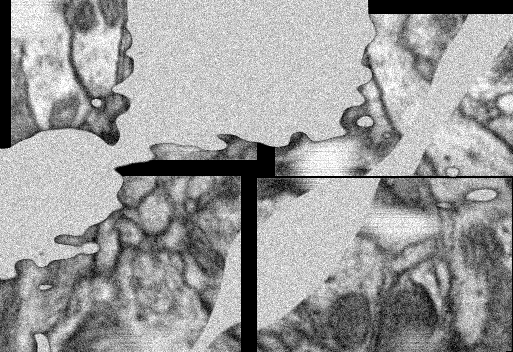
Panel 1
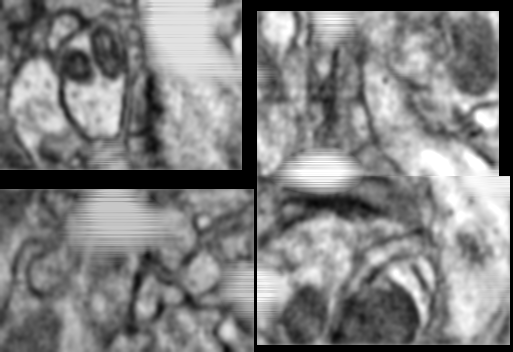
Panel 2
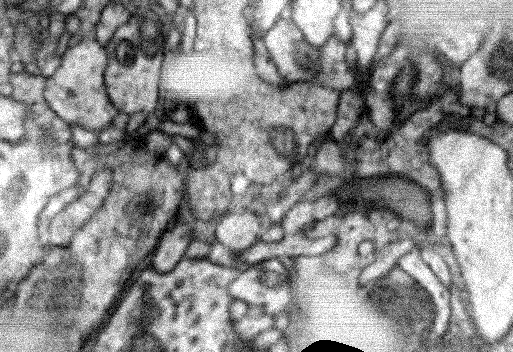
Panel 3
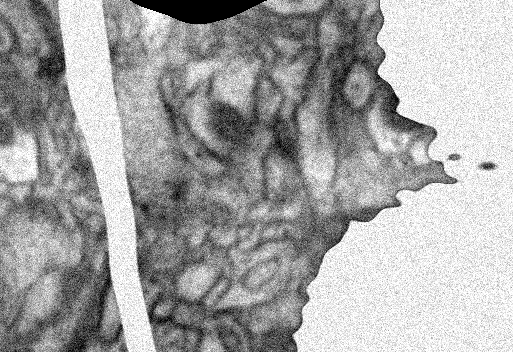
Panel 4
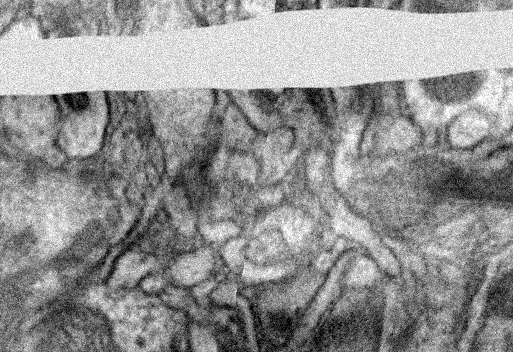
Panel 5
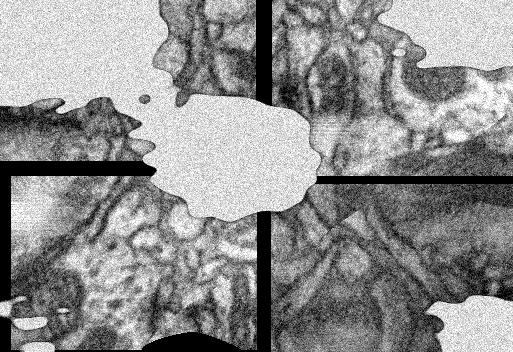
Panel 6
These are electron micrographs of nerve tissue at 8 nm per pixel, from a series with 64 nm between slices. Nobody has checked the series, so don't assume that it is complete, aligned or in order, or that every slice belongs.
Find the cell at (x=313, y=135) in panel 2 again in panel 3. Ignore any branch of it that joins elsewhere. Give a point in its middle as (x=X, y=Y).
(x=352, y=105)

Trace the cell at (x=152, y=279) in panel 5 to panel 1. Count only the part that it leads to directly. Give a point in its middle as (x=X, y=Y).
(x=128, y=232)

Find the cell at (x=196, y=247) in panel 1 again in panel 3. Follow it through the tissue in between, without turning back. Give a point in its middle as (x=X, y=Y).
(x=264, y=285)

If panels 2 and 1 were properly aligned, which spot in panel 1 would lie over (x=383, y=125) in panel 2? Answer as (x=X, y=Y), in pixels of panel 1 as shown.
(x=392, y=97)

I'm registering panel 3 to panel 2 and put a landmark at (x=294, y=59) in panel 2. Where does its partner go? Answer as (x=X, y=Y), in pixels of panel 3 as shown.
(x=332, y=38)

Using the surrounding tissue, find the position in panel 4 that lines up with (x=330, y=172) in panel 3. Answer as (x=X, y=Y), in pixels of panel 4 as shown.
(x=286, y=217)

